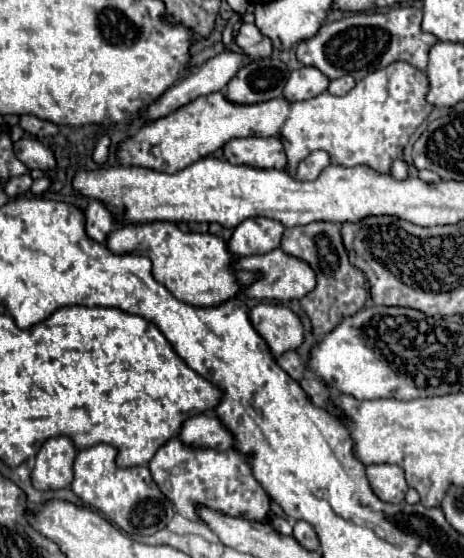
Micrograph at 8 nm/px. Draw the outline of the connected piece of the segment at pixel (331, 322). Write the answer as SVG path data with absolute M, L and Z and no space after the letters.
M311 222L309 226L293 226L285 228L283 240L281 240L281 250L289 256L295 256L303 262L307 262L315 276L317 276L317 286L313 292L309 292L305 298L301 298L301 308L311 320L311 330L313 336L321 338L327 332L331 332L345 316L355 314L367 298L365 290L365 276L361 270L349 264L347 252L341 242L339 226L333 222Z

